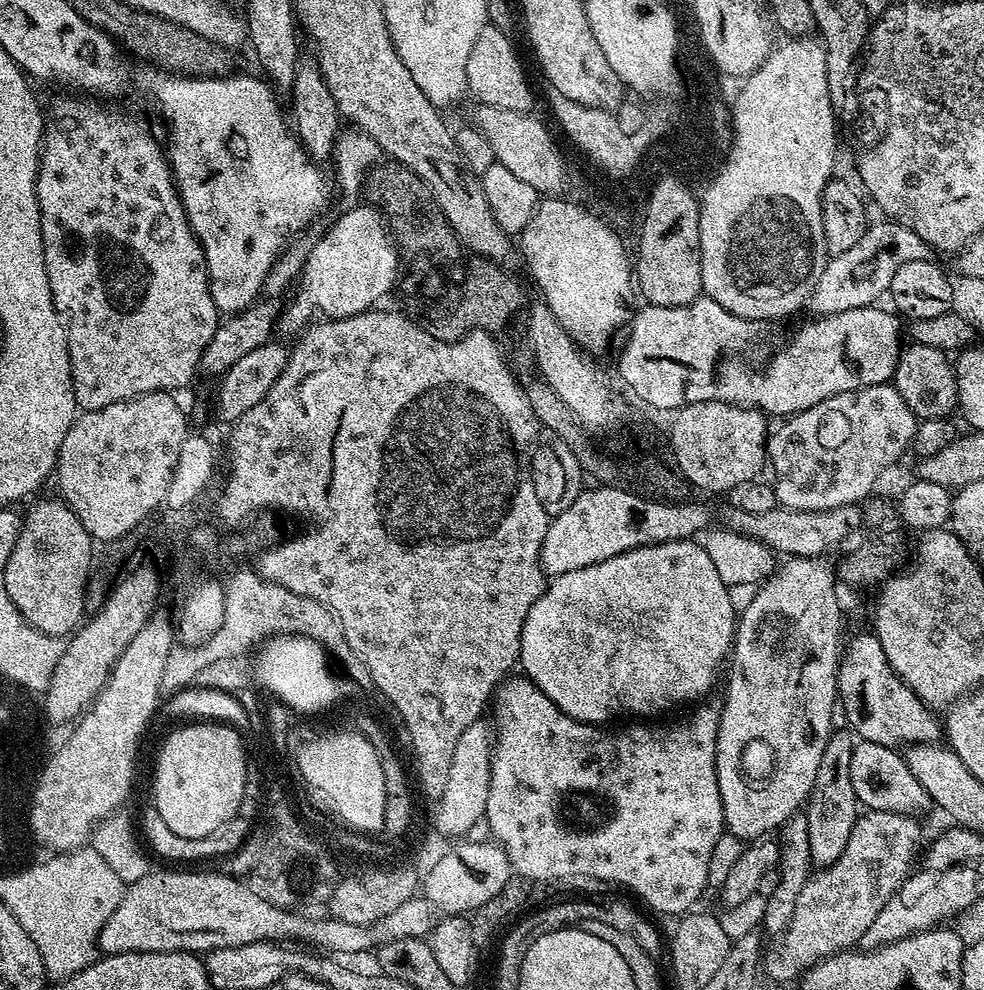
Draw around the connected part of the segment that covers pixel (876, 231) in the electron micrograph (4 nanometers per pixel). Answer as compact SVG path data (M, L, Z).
M880 218L877 224L876 221L869 223L862 238L858 238L858 242L853 248L829 259L822 270L822 278L816 283L811 296L806 301L807 307L809 309L812 307L816 316L829 316L830 314L842 314L842 310L854 310L875 305L879 301L876 299L889 291L894 274L897 273L900 266L905 265L906 262L912 262L914 259L929 259L929 256L928 243L922 238L918 238L918 234L914 234L914 230L897 224L894 220Z

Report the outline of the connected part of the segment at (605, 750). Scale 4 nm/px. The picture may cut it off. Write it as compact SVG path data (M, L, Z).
M512 674L505 679L504 683L497 687L494 693L494 708L496 704L496 720L494 719L494 747L492 749L492 769L490 770L490 794L486 798L486 810L484 815L486 817L486 828L490 833L491 839L499 844L504 849L504 853L508 856L508 861L512 864L512 871L517 877L523 878L525 881L530 880L572 880L575 876L585 876L588 880L605 880L608 884L621 884L624 888L629 888L636 896L641 896L650 907L656 912L665 912L668 916L673 918L679 917L681 914L687 913L693 907L692 904L700 895L703 894L704 888L709 887L708 871L710 870L710 856L714 851L714 846L718 844L718 840L726 832L724 827L724 811L722 810L722 794L718 788L718 774L716 773L716 739L720 730L720 715L721 709L716 708L709 702L704 702L699 705L700 708L693 714L689 720L684 720L681 724L672 724L669 728L651 728L651 723L648 722L632 722L629 728L620 728L617 732L607 732L609 729L604 726L597 726L594 724L583 724L574 718L570 718L566 714L562 714L562 710L558 710L558 706L554 704L538 688L534 681L528 679L523 674Z

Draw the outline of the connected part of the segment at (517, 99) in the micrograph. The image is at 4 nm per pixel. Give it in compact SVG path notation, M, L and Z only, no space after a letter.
M485 26L482 34L476 36L474 47L466 58L467 91L472 92L476 102L498 106L502 110L531 113L532 88L528 85L528 76L516 57L516 48L512 45L513 37L502 30Z

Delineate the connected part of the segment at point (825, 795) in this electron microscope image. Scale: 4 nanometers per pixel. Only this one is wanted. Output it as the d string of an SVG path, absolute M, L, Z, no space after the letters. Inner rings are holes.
M833 731L828 737L812 793L808 795L806 811L803 813L810 834L810 858L817 869L828 868L838 862L838 858L842 858L842 850L846 850L846 842L850 842L850 834L854 834L856 818L862 812L862 805L854 794L854 782L850 782L854 736L851 731L843 731Z

